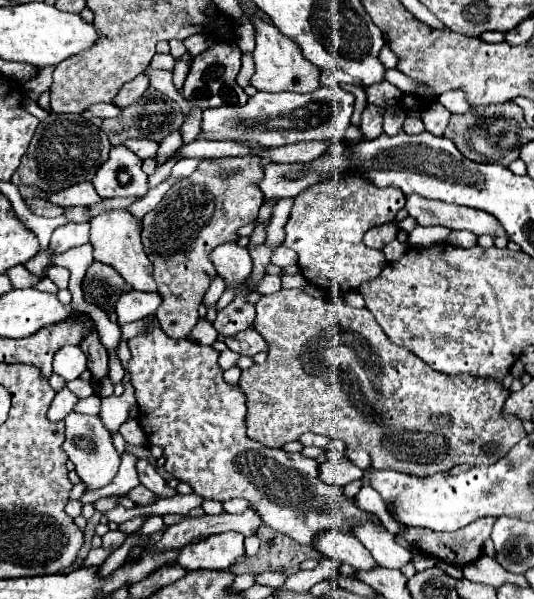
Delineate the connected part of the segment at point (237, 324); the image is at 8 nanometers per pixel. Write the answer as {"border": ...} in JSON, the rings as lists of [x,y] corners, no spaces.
{"border":[[[244,291],[244,293],[238,293],[236,299],[224,307],[222,311],[218,311],[218,317],[214,321],[214,327],[220,335],[228,337],[228,335],[234,335],[238,331],[244,331],[248,327],[254,325],[254,317],[256,317],[256,311],[254,311],[254,305],[246,301],[246,295],[250,291]]]}

